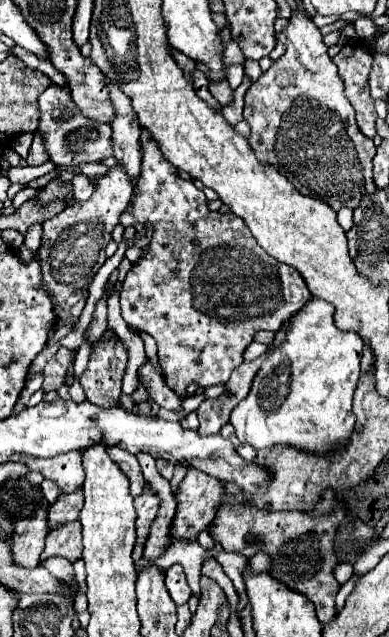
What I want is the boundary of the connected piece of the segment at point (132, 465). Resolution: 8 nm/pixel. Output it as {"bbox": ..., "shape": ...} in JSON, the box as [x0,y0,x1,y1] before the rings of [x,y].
{"bbox":[107,446,145,496],"shape":[[[109,446],[109,448],[107,448],[107,454],[111,456],[111,460],[113,460],[113,462],[125,472],[125,476],[129,478],[129,482],[131,482],[131,494],[133,494],[133,496],[141,494],[141,488],[145,486],[145,478],[143,478],[143,474],[141,474],[141,466],[139,466],[137,458],[135,458],[133,454],[129,454],[129,452],[117,448],[117,446]]]}

